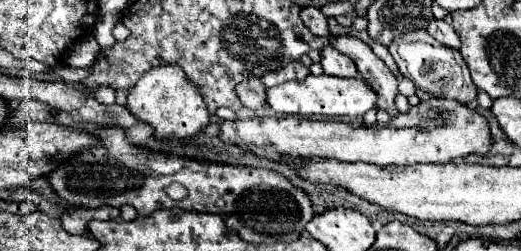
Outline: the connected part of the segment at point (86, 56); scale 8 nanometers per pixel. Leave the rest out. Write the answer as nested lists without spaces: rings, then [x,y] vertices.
[[[93,36],[85,38],[85,40],[79,40],[73,48],[71,48],[71,54],[67,58],[67,66],[73,66],[73,68],[85,68],[85,66],[91,66],[99,54],[99,44],[95,42]]]

